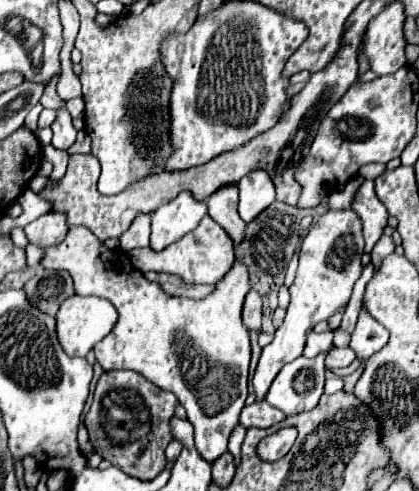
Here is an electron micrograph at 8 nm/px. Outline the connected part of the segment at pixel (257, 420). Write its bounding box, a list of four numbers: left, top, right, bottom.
[239,401,285,429]

